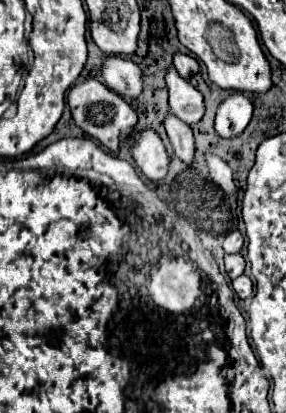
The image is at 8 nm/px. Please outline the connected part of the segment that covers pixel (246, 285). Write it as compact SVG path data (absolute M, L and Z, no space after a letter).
M238 276L236 280L232 280L232 288L236 290L236 294L240 298L248 298L252 294L252 280L248 276Z

